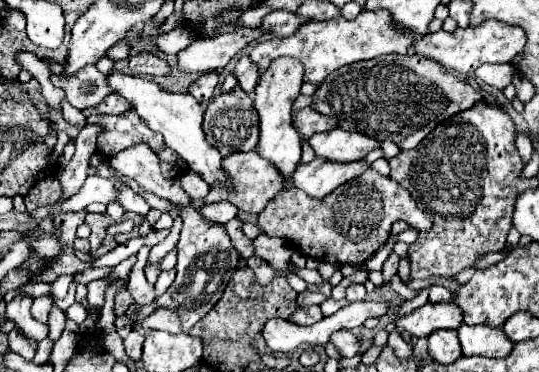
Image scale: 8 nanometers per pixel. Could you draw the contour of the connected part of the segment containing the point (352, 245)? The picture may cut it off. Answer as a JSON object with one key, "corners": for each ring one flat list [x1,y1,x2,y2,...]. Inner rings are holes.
{"corners":[[367,168,361,176,357,176,357,180,339,186,323,200,309,198,289,182,287,188,269,200,257,216,257,224,267,236,283,238,301,254,333,266,359,266,367,262,377,248,387,242,395,220,405,220,415,230,427,230,433,224,433,218,417,208,415,200,401,184,381,176,373,168]]}

